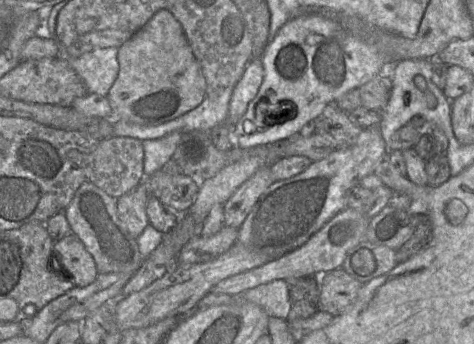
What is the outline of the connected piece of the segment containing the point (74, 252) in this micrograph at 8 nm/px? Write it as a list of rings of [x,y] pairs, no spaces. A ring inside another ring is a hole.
[[[70,232],[61,240],[54,243],[54,253],[54,257],[60,260],[62,267],[71,274],[70,281],[74,283],[75,287],[88,286],[99,275],[92,255],[86,250],[84,244],[73,232]]]

